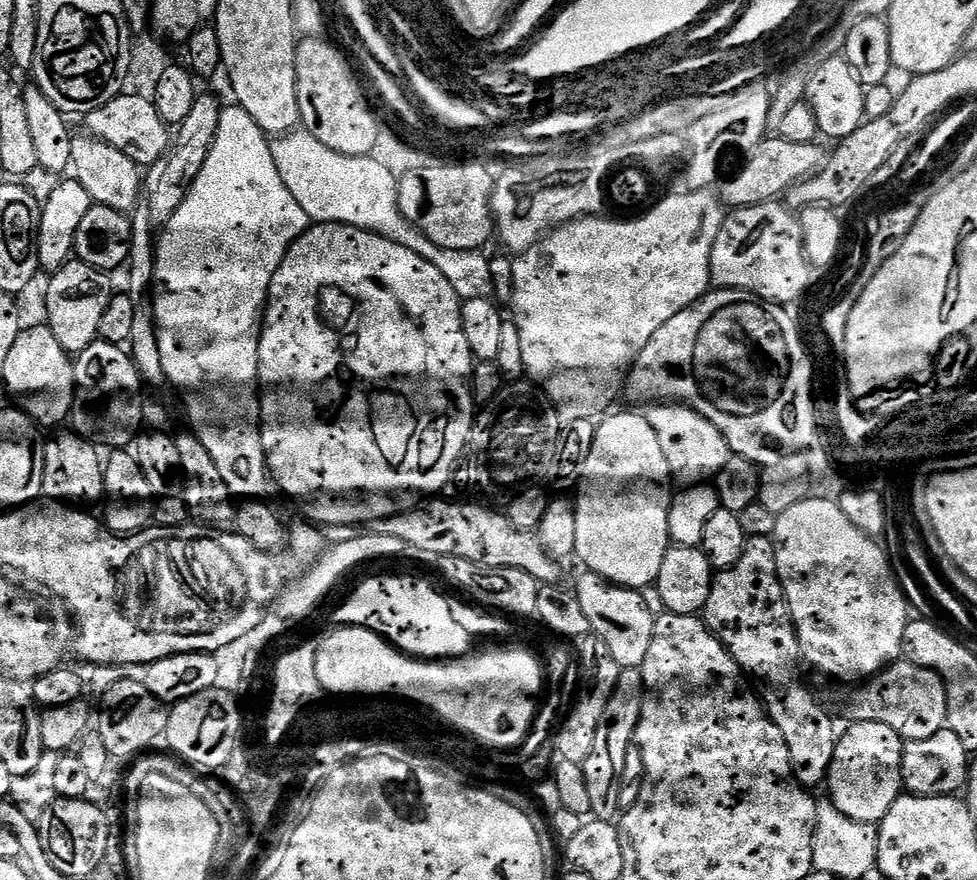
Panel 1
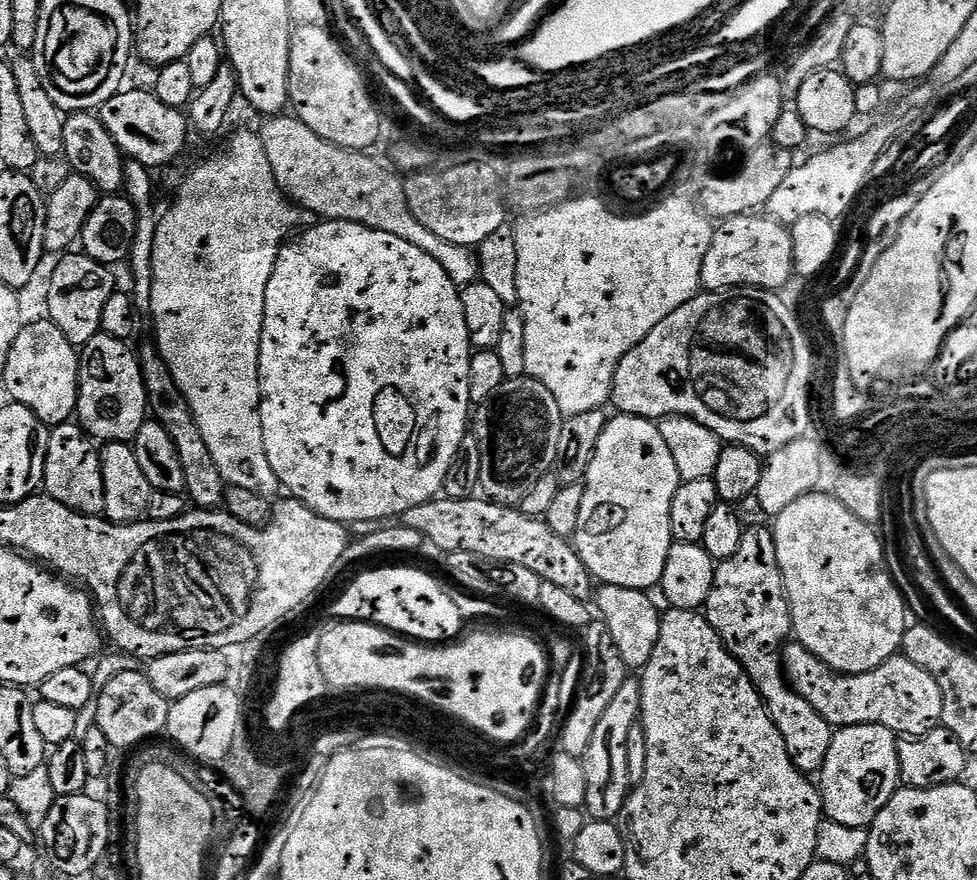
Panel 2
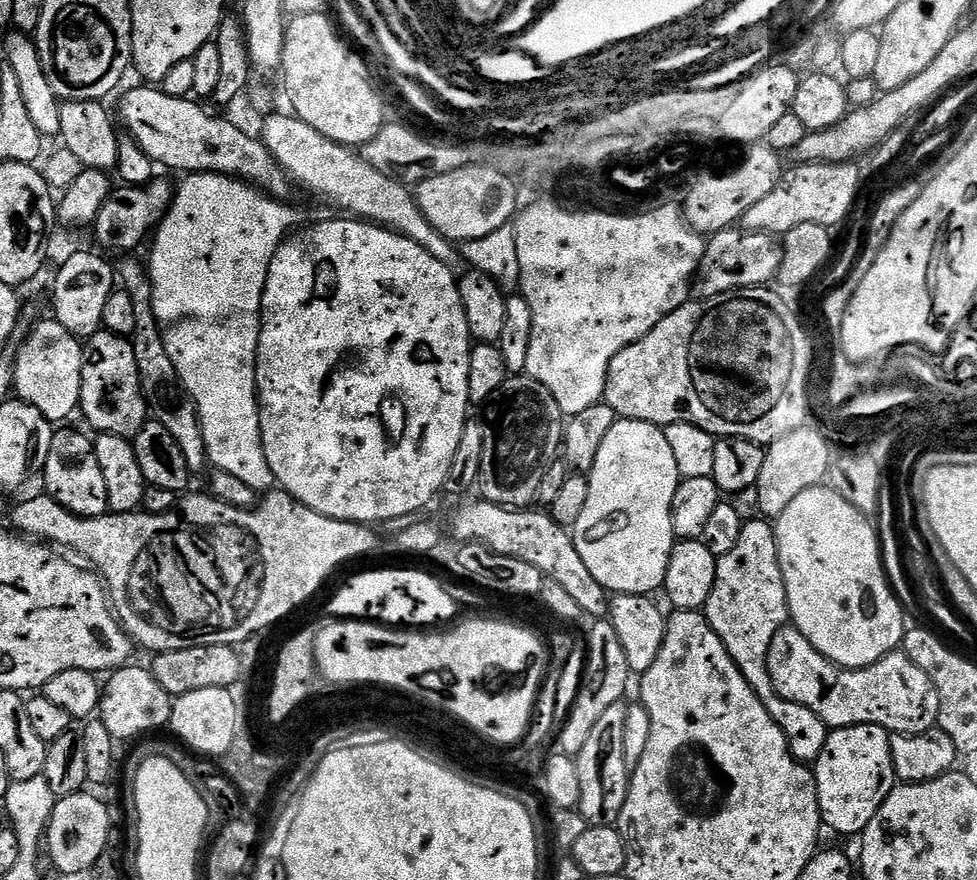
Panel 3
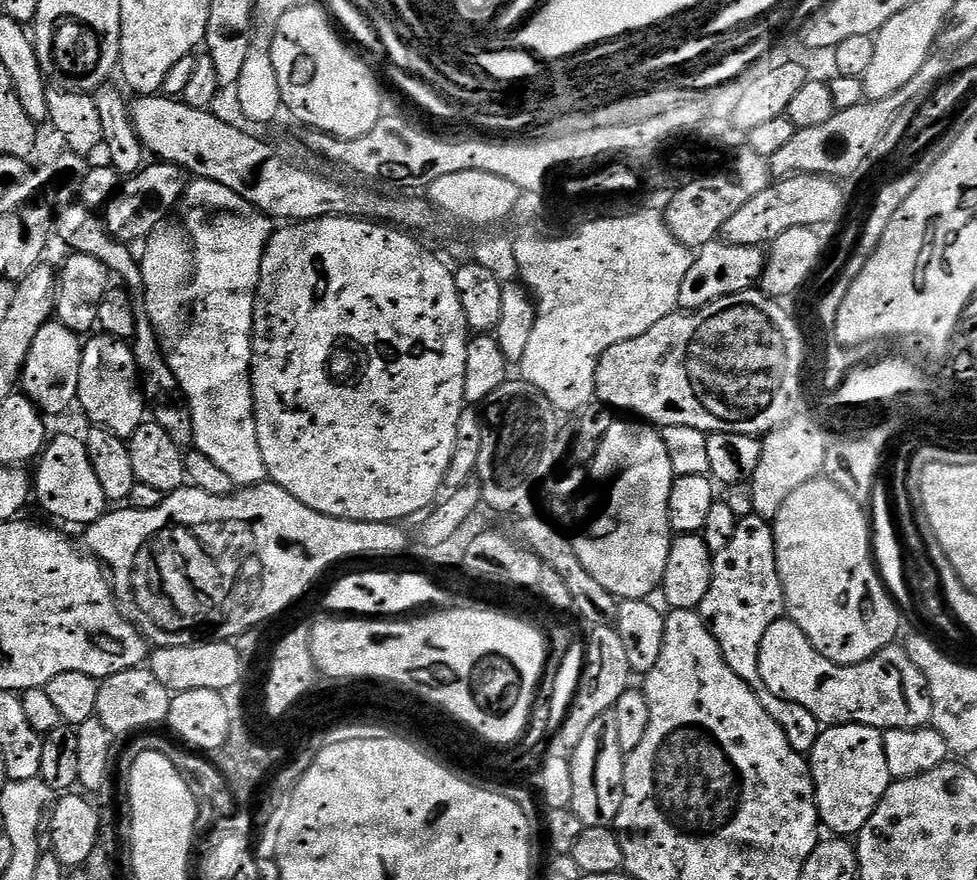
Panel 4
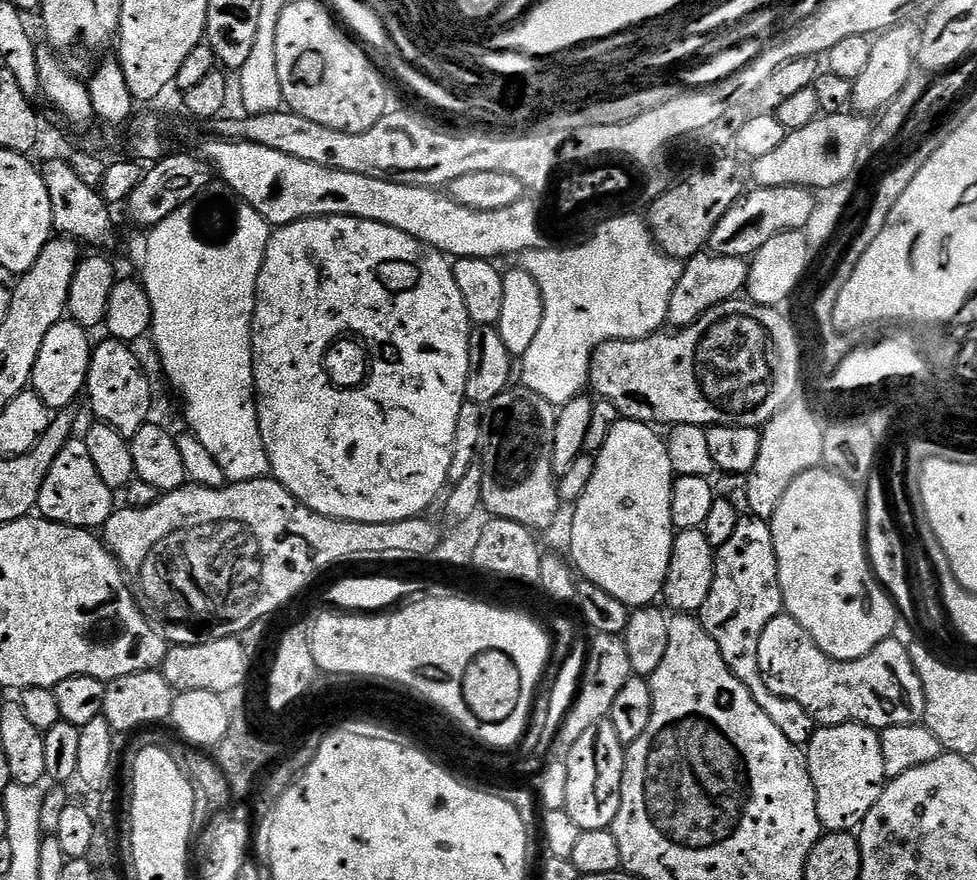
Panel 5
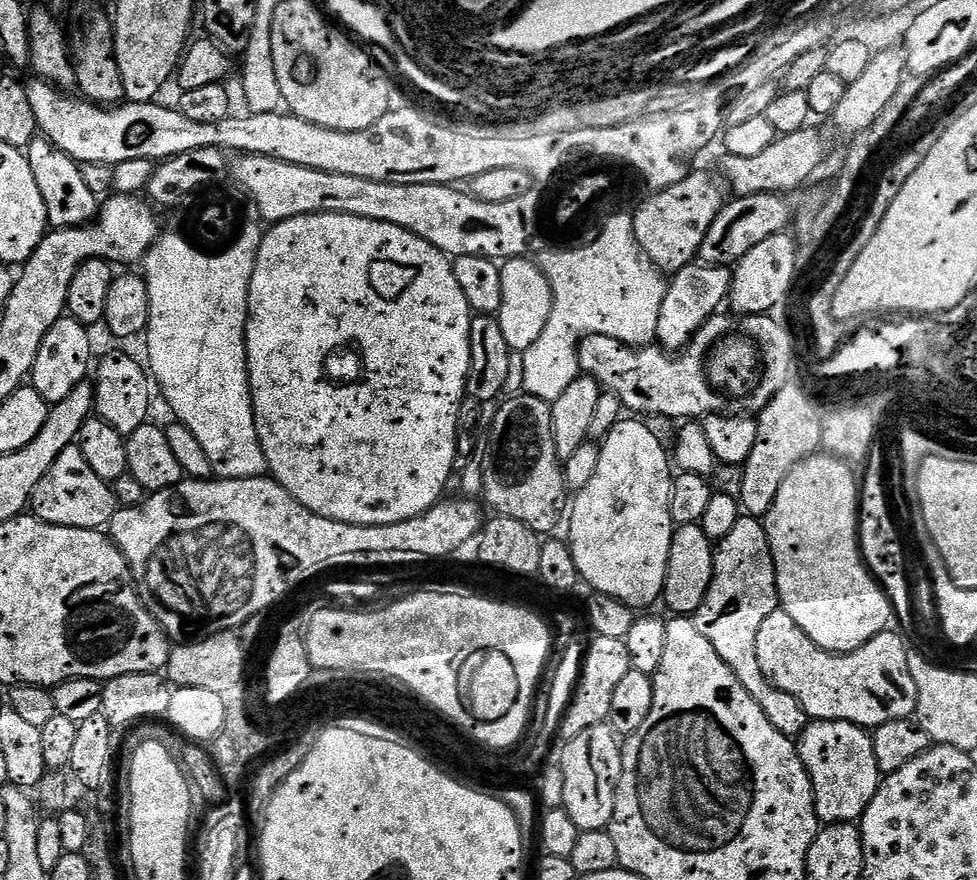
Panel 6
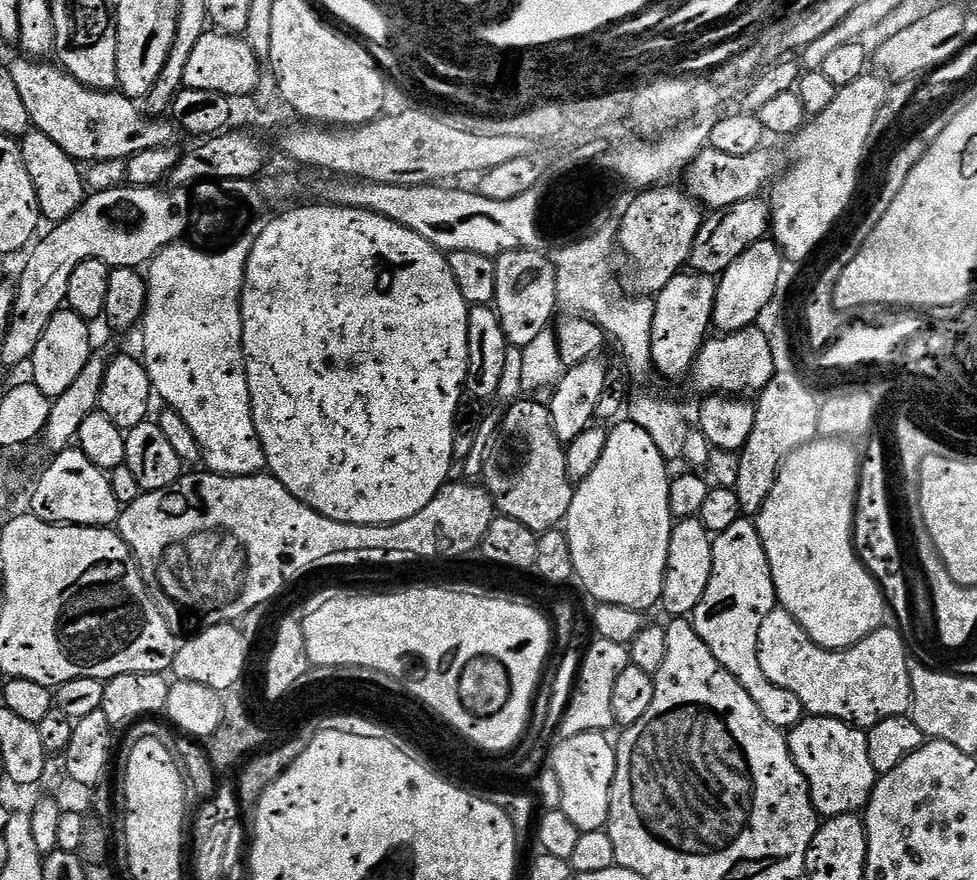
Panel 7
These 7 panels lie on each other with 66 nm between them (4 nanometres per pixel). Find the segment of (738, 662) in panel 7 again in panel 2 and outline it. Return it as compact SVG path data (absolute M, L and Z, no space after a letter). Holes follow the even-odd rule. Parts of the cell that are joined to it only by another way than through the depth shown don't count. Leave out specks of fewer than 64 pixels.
M771 527L745 528L738 551L717 563L714 586L702 612L764 699L774 726L778 726L778 734L782 734L782 742L786 742L790 762L794 762L799 772L819 773L830 751L834 729L806 698L797 696L789 688L784 676L782 649L793 635L792 615Z

